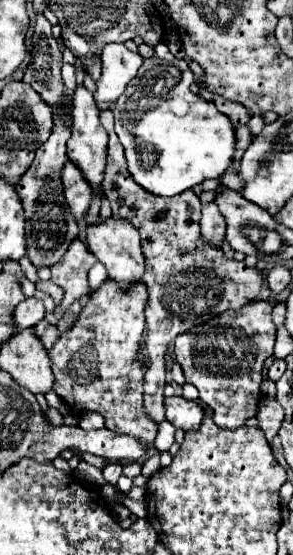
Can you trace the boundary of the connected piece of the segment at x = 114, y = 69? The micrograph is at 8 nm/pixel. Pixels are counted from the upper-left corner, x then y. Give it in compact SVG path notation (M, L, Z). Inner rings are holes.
M107 44L101 54L103 72L97 82L95 100L101 104L113 104L123 94L131 78L137 76L143 58L137 52L127 50L125 44Z

